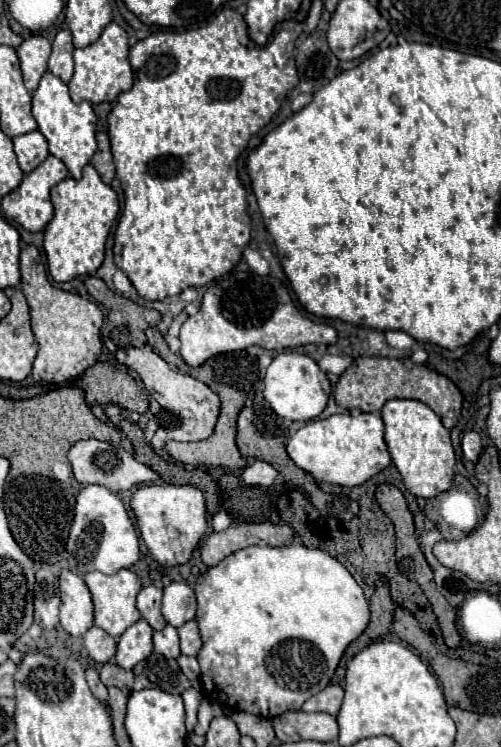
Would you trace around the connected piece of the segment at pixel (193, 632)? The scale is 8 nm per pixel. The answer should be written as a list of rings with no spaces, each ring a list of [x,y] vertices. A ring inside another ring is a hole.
[[[187,621],[185,625],[181,625],[177,629],[177,633],[181,637],[181,653],[195,657],[199,653],[199,649],[201,649],[201,635],[199,635],[197,623],[195,621]]]

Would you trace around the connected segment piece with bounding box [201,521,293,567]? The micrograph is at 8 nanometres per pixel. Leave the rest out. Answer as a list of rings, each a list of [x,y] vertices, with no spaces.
[[[235,521],[225,531],[211,533],[201,545],[201,561],[207,567],[217,565],[223,557],[249,547],[249,545],[269,545],[285,547],[291,545],[293,531],[289,525],[273,523],[239,523]]]

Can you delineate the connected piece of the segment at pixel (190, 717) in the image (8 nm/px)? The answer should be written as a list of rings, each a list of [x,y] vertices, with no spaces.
[[[189,687],[181,693],[181,697],[185,699],[185,711],[187,711],[187,729],[193,731],[195,723],[197,723],[197,707],[199,707],[199,701],[203,697],[201,689],[197,687]]]

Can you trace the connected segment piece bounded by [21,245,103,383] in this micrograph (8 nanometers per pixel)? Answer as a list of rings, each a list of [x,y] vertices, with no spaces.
[[[25,245],[21,249],[21,291],[29,303],[31,327],[39,345],[39,353],[31,371],[35,381],[65,383],[69,379],[77,379],[87,367],[97,363],[103,347],[99,339],[99,329],[103,325],[101,309],[77,293],[67,293],[53,287],[47,279],[45,265],[35,245]]]

